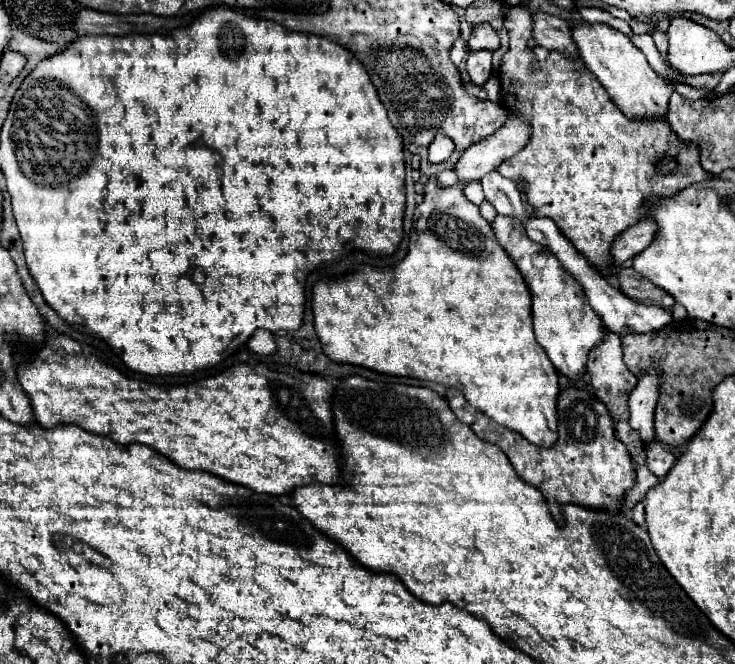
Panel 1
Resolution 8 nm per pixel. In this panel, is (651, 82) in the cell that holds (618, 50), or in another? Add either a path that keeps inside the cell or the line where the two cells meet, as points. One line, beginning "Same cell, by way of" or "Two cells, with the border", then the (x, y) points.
Same cell, by way of (629, 69)

